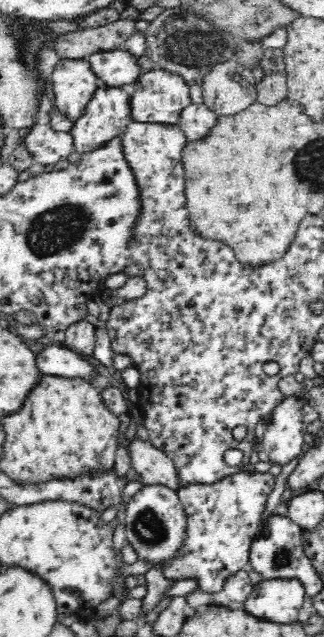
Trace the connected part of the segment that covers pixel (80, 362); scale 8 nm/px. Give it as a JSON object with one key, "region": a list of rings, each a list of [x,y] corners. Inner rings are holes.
{"region":[[[61,344],[48,345],[37,354],[37,365],[46,375],[62,378],[81,378],[91,381],[103,368],[97,368],[92,362],[84,360],[81,353],[67,349]]]}

